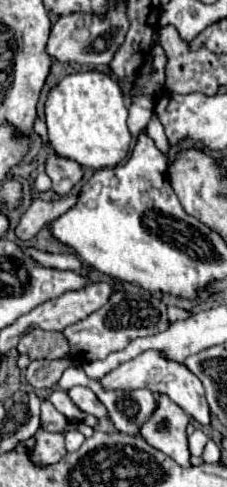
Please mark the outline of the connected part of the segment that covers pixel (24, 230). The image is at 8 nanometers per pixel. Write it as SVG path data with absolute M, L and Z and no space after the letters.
M76 194L60 196L58 200L52 200L52 202L34 200L32 206L20 218L20 222L16 226L16 236L20 240L32 240L46 224L50 224L52 220L60 218L72 206L76 206Z

